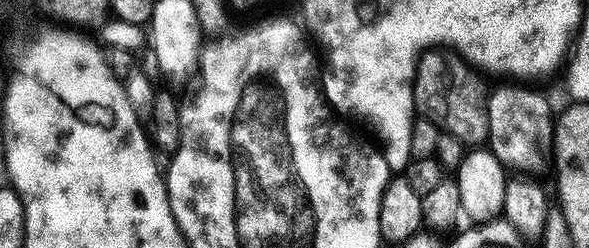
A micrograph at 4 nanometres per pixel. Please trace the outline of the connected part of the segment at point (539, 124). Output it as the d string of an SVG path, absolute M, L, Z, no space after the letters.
M526 85L499 86L487 95L489 112L489 149L504 168L528 166L531 170L548 169L549 151L553 146L555 124L551 106L543 94L535 90L526 90Z

